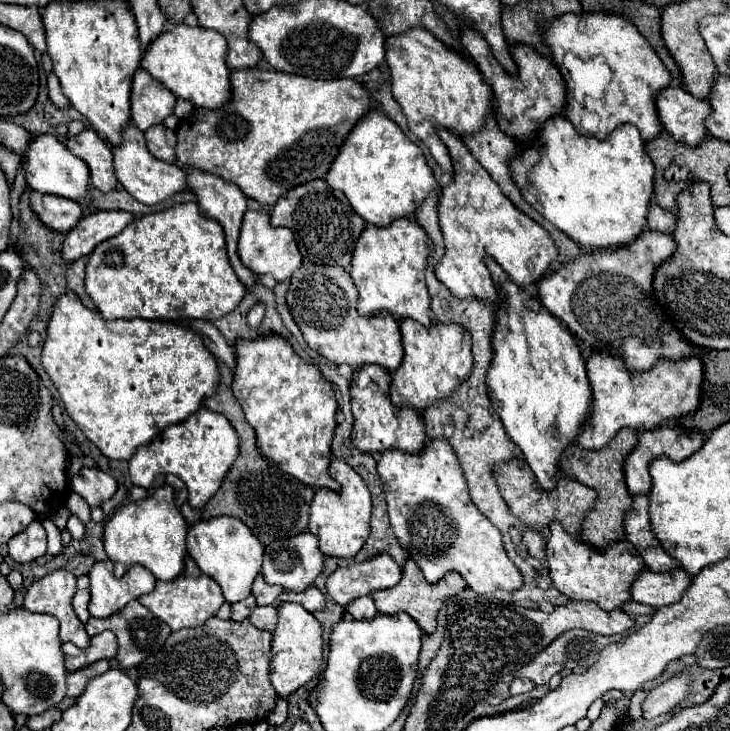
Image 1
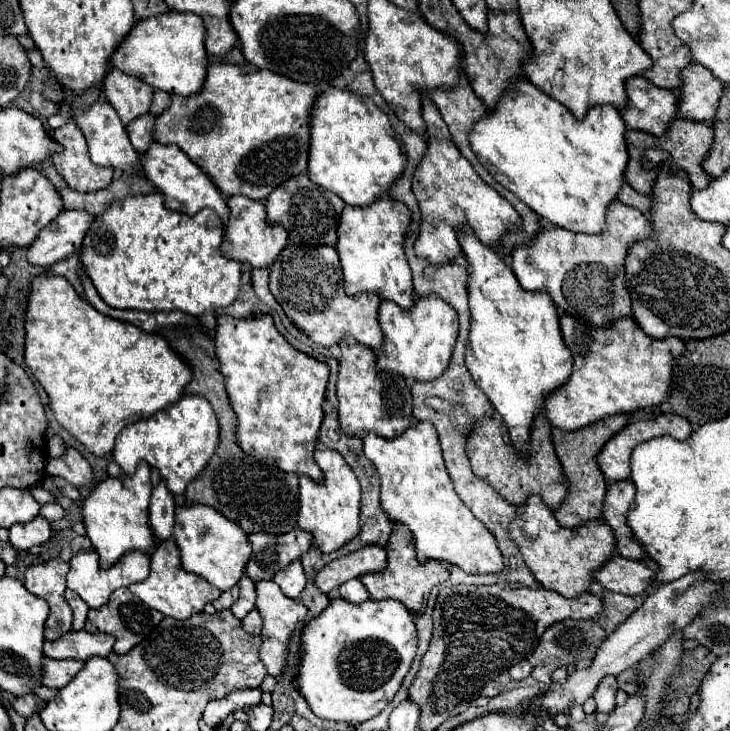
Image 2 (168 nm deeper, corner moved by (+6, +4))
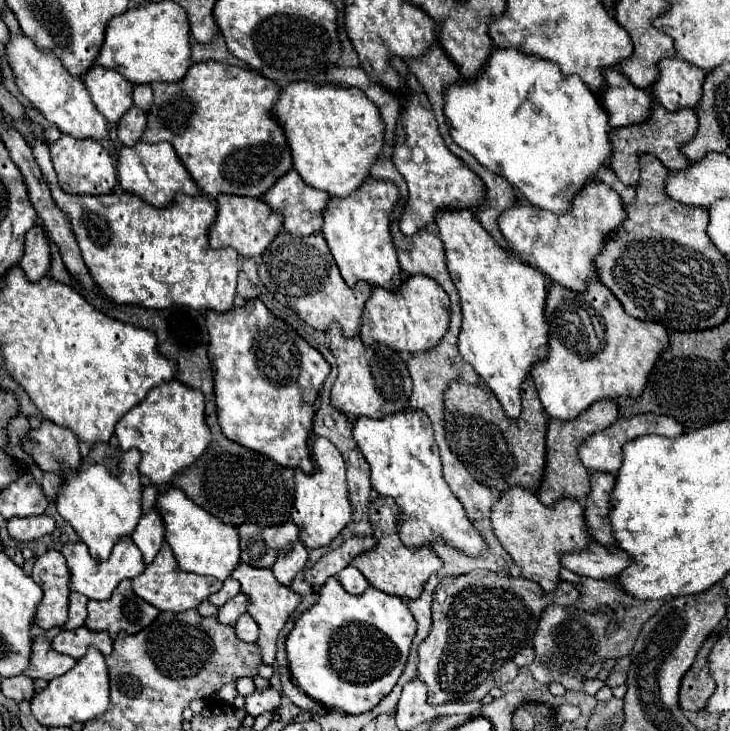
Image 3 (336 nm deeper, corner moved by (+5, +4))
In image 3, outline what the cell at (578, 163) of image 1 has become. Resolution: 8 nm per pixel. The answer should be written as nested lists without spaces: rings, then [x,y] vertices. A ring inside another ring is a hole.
[[[494,47],[492,57],[486,59],[486,65],[482,67],[482,71],[476,77],[464,79],[464,81],[460,81],[460,85],[452,85],[452,89],[448,89],[448,93],[444,93],[444,113],[446,113],[448,125],[450,125],[450,135],[452,135],[456,145],[460,145],[468,153],[472,153],[492,173],[500,173],[530,203],[534,203],[542,209],[550,209],[554,213],[568,211],[574,195],[584,187],[584,183],[588,183],[590,179],[596,177],[596,171],[602,165],[606,165],[606,161],[612,155],[612,147],[610,147],[610,141],[608,141],[608,131],[610,131],[608,115],[602,109],[602,105],[598,103],[596,95],[580,81],[580,77],[564,75],[564,73],[560,73],[560,65],[556,65],[552,61],[544,61],[540,57],[528,57],[526,53],[520,53],[520,49],[498,49],[498,47]]]

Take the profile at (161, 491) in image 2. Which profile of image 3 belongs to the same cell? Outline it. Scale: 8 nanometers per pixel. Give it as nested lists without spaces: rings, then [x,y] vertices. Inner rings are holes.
[[[152,509],[148,515],[144,515],[132,533],[132,541],[138,545],[138,549],[144,557],[144,563],[148,565],[156,557],[156,553],[164,541],[164,527],[162,527],[160,513],[156,513]]]

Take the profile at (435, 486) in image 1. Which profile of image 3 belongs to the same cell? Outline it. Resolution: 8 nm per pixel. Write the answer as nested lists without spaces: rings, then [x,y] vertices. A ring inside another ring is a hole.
[[[404,409],[382,419],[358,417],[352,423],[352,439],[370,465],[372,487],[380,495],[392,497],[398,505],[402,515],[396,525],[406,547],[420,547],[440,541],[474,557],[484,549],[484,539],[472,527],[464,507],[442,477],[438,445],[434,441],[428,415],[422,409]]]

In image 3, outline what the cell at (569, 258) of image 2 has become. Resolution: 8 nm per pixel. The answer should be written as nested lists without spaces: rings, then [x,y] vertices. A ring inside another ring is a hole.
[[[594,179],[588,181],[588,185],[584,185],[584,189],[572,199],[572,209],[568,209],[568,213],[548,213],[526,199],[518,199],[512,209],[500,213],[498,227],[524,263],[540,269],[552,281],[568,289],[584,291],[588,279],[598,277],[592,257],[604,249],[604,237],[616,231],[624,217],[624,205],[618,193],[606,183]]]

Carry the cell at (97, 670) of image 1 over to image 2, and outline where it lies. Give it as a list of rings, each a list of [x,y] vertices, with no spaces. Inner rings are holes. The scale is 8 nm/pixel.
[[[49,659],[43,661],[43,685],[51,689],[63,689],[81,669],[83,661],[79,659]]]

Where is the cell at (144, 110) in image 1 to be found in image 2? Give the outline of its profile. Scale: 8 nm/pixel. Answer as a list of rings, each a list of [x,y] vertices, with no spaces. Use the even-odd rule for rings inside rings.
[[[113,67],[105,77],[103,93],[119,113],[123,125],[129,125],[143,113],[149,113],[155,91],[151,85]]]

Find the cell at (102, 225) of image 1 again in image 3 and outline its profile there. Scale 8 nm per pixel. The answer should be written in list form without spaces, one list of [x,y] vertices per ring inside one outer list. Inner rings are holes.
[[[36,225],[26,233],[24,243],[24,257],[20,261],[20,267],[24,269],[26,277],[30,281],[38,281],[44,277],[50,269],[50,249],[48,249],[48,237],[46,231]]]

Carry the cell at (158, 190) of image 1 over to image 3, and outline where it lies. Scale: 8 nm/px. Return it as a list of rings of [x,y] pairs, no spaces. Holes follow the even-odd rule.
[[[10,33],[6,43],[6,61],[12,67],[20,93],[62,133],[68,133],[76,139],[108,139],[108,123],[90,101],[82,79],[72,77],[54,53],[38,49],[36,43],[26,35]]]

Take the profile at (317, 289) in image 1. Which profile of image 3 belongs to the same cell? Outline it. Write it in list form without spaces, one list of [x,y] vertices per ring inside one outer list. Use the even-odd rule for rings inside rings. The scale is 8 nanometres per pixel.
[[[280,231],[258,263],[260,281],[272,291],[272,295],[296,311],[310,327],[326,331],[332,321],[338,321],[346,337],[354,337],[360,331],[360,317],[364,303],[370,297],[370,285],[356,283],[354,289],[344,285],[338,265],[322,237],[312,233],[308,237],[292,237],[288,231]]]

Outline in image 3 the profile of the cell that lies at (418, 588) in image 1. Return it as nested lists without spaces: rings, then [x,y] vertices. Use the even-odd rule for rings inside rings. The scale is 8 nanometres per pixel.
[[[372,497],[372,507],[370,507],[370,521],[374,527],[374,537],[376,537],[376,549],[370,549],[368,553],[360,553],[360,557],[354,557],[352,565],[362,571],[362,575],[368,579],[368,583],[384,593],[398,595],[402,599],[416,599],[420,597],[424,583],[428,577],[442,567],[440,557],[430,547],[406,547],[396,531],[396,519],[400,515],[396,503],[390,497]]]

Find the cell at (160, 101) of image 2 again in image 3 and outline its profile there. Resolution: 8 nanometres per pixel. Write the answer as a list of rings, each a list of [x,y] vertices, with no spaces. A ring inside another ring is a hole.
[[[134,85],[132,97],[134,97],[136,107],[142,107],[144,111],[150,109],[150,105],[152,105],[152,89],[150,89],[150,85]]]

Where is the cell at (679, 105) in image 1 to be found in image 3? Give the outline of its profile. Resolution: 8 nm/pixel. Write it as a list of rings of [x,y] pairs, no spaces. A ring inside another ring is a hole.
[[[604,69],[604,89],[600,91],[602,107],[608,113],[610,127],[636,125],[648,117],[652,95],[636,89],[618,69]]]

